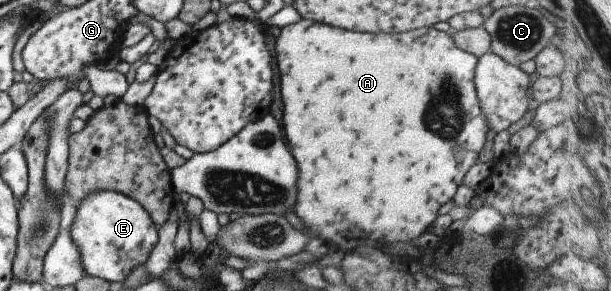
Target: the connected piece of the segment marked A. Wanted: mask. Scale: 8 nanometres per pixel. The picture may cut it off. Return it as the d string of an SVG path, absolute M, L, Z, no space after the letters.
M300 19L280 28L275 38L274 52L280 79L279 92L284 104L281 109L284 138L298 164L296 188L300 206L296 206L294 212L308 228L314 228L310 230L314 236L324 236L324 244L332 244L332 248L352 253L352 250L362 245L376 248L376 244L392 244L392 240L410 241L410 238L415 238L431 228L438 208L452 198L468 168L477 163L478 152L484 144L484 134L488 130L474 88L473 70L478 57L462 52L452 42L450 33L451 31L441 32L428 27L401 33L354 34L350 30L338 30L310 19Z

